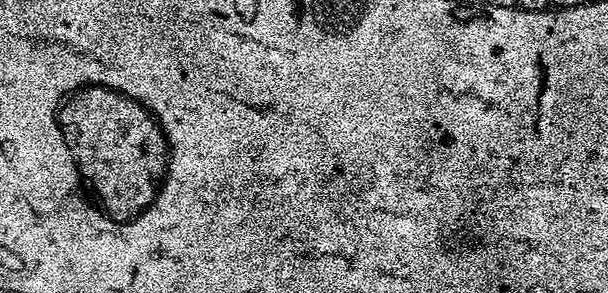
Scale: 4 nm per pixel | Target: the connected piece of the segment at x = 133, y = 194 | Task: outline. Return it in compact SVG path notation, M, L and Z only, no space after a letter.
M83 81L83 85L72 87L72 89L63 89L63 94L60 97L55 97L53 123L55 124L55 137L60 137L63 153L67 153L69 160L71 160L69 171L75 173L75 185L79 201L85 202L87 209L99 213L99 217L103 217L103 221L111 221L111 225L117 227L136 225L137 218L147 217L147 213L151 213L153 203L158 203L163 189L167 189L167 176L171 170L171 161L175 161L175 141L171 141L170 135L167 134L167 125L163 125L159 113L154 113L151 110L151 105L139 101L139 97L128 95L127 89L118 89L118 87L107 85L107 81Z

